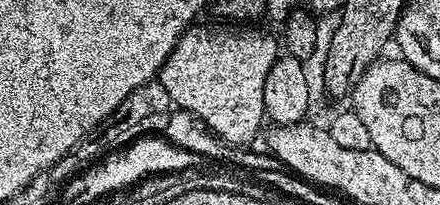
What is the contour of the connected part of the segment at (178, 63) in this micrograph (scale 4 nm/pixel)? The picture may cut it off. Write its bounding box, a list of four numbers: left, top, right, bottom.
[159,23,279,147]

